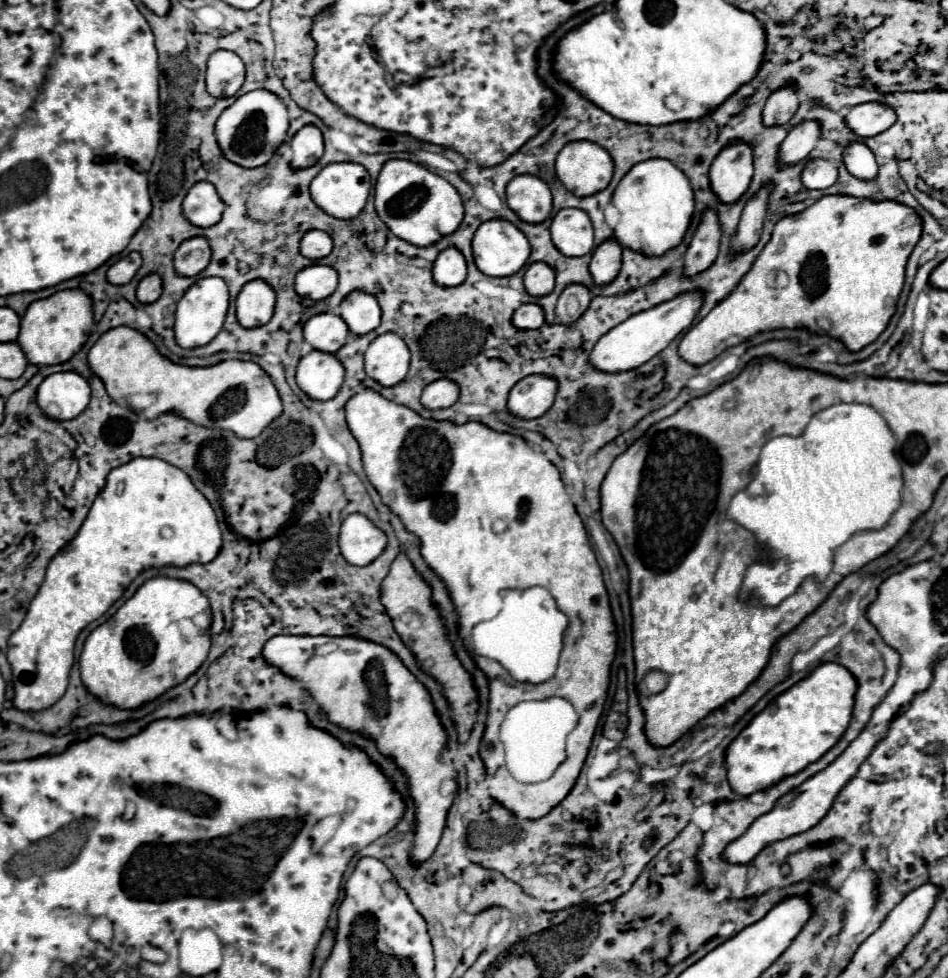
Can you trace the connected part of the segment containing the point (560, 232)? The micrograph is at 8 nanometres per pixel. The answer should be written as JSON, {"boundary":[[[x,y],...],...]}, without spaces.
{"boundary":[[[561,209],[551,223],[551,239],[565,257],[581,257],[593,249],[593,225],[581,209]]]}

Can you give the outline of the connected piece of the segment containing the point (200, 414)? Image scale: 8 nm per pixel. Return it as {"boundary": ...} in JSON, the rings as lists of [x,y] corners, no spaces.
{"boundary":[[[115,327],[105,331],[97,343],[89,349],[87,361],[91,371],[103,381],[107,395],[123,407],[131,407],[135,413],[139,413],[145,419],[155,419],[163,413],[175,413],[177,417],[183,417],[195,425],[203,427],[215,427],[215,429],[227,429],[233,431],[237,437],[257,437],[273,419],[277,419],[283,411],[281,397],[271,381],[271,377],[253,361],[237,361],[229,359],[213,367],[185,367],[175,365],[163,355],[157,353],[155,345],[141,335],[139,331],[131,327]]]}

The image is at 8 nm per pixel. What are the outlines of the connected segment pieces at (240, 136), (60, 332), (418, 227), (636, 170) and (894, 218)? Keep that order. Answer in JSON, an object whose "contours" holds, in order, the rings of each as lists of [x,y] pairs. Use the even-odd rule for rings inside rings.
{"contours":[[[[257,89],[241,95],[231,107],[227,107],[219,115],[215,123],[215,135],[223,155],[231,163],[247,169],[265,165],[273,157],[277,147],[285,141],[287,129],[289,129],[289,117],[285,105],[279,101],[277,95],[265,89]]],[[[81,289],[59,291],[47,299],[39,299],[29,305],[21,319],[21,331],[17,343],[33,365],[57,365],[71,359],[87,341],[93,327],[91,299]]],[[[391,159],[383,165],[375,183],[375,211],[395,237],[417,247],[437,243],[463,221],[463,201],[457,189],[423,165],[405,159]]],[[[647,159],[637,163],[615,187],[611,203],[621,213],[613,231],[615,239],[623,247],[647,257],[661,257],[677,247],[689,229],[695,209],[693,189],[687,175],[667,159]]],[[[825,195],[803,213],[783,217],[775,223],[771,241],[759,253],[751,271],[725,301],[685,333],[679,343],[679,355],[683,361],[699,367],[725,349],[741,345],[757,333],[775,329],[809,329],[811,333],[841,341],[847,351],[861,351],[883,333],[895,313],[897,297],[905,281],[905,265],[919,237],[921,219],[911,207],[895,201],[877,203],[845,195]]]]}

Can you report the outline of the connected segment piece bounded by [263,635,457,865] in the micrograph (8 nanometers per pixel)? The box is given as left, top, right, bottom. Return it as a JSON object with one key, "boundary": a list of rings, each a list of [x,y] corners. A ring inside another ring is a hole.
{"boundary":[[[277,635],[277,637],[271,637],[263,645],[263,661],[271,667],[277,667],[285,677],[303,683],[303,687],[307,687],[313,693],[315,703],[319,705],[321,713],[325,715],[329,723],[337,725],[339,729],[355,731],[355,733],[361,733],[363,737],[373,739],[379,753],[383,753],[385,757],[391,757],[395,765],[405,773],[409,783],[409,795],[415,803],[415,837],[413,837],[413,849],[411,849],[411,863],[421,865],[423,861],[427,861],[427,857],[431,857],[431,853],[435,851],[441,839],[445,817],[455,797],[455,793],[441,791],[441,787],[445,781],[451,781],[451,777],[453,779],[457,777],[455,767],[447,755],[445,729],[439,723],[439,717],[435,713],[435,707],[431,703],[427,689],[411,675],[411,671],[401,663],[401,659],[395,653],[391,653],[387,647],[375,645],[371,641],[357,639],[357,637]],[[327,643],[333,645],[333,651],[325,655],[317,655],[317,649]]]}

